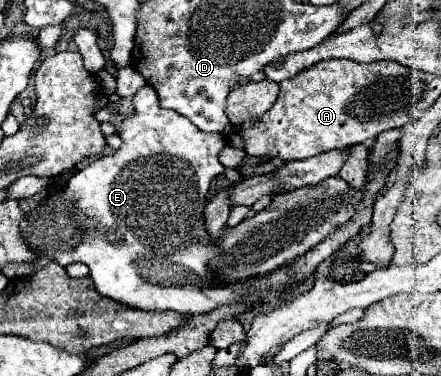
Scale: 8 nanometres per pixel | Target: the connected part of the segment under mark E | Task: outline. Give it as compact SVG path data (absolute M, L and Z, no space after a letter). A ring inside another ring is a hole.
M146 84L133 96L133 104L135 104L135 114L133 116L127 116L123 120L123 124L119 126L119 136L123 138L123 148L119 148L115 154L111 156L103 156L95 162L91 162L87 168L79 170L71 180L69 184L63 188L65 196L69 198L69 202L59 202L59 198L45 198L43 202L39 202L33 210L29 210L25 214L25 220L23 220L23 226L21 226L21 232L23 232L23 238L25 242L41 256L41 258L49 258L49 260L55 260L57 264L61 266L67 266L71 262L83 262L85 266L89 266L89 276L93 280L93 288L105 296L105 298L111 298L119 304L125 304L129 308L137 308L137 310L145 310L145 312L165 312L165 310L171 310L171 312L178 312L179 314L186 316L195 316L195 314L207 314L207 312L213 312L215 308L219 306L225 306L225 304L235 304L235 302L241 302L241 304L251 304L251 306L275 306L281 298L287 296L287 292L293 288L293 272L291 272L291 266L283 266L283 268L277 268L273 270L271 274L267 276L255 276L255 278L247 278L245 282L235 282L233 286L231 284L223 284L223 286L217 286L213 280L213 274L211 274L211 268L209 268L209 262L219 254L219 244L217 242L209 242L209 234L205 230L205 216L203 216L203 210L205 210L205 204L207 204L207 190L209 190L209 184L215 176L223 174L225 168L223 164L219 162L219 152L225 148L225 136L221 134L207 134L207 132L201 132L191 120L183 118L179 112L175 110L167 110L167 108L161 108L159 104L159 96L157 92L151 88L149 84Z

